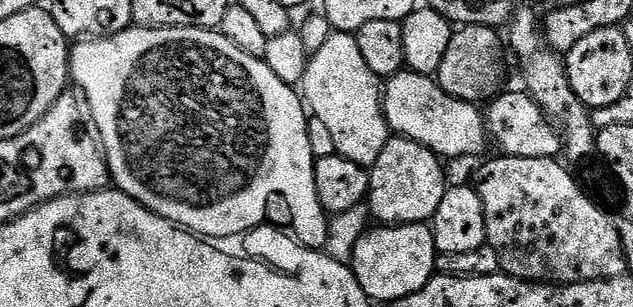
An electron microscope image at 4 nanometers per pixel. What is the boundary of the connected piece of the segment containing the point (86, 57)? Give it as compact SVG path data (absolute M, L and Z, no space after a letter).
M174 25L172 27L130 27L107 37L85 39L74 44L69 59L71 81L85 92L89 100L87 113L91 116L92 124L97 127L97 136L105 150L105 157L109 161L109 176L112 184L127 194L140 205L146 205L155 215L167 219L171 223L180 225L196 233L198 237L206 239L221 239L217 237L237 237L248 229L256 230L266 224L265 216L269 213L269 204L281 200L285 204L285 213L289 216L288 228L292 236L309 249L320 250L325 240L329 238L329 222L321 200L315 187L315 171L313 170L314 156L311 151L311 139L307 135L309 117L306 106L294 86L283 83L275 71L264 59L247 55L231 39L211 29L190 29L188 25Z

